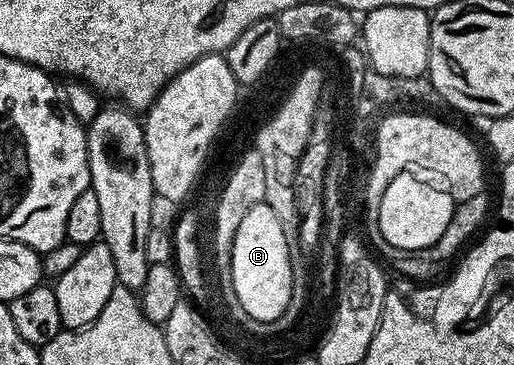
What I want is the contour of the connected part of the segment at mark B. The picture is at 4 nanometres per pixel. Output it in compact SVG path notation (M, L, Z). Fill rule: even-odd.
M265 202L247 209L247 217L235 232L231 249L231 277L235 283L235 297L257 322L275 322L284 314L292 293L291 257L288 256L289 242L283 225L275 212Z

